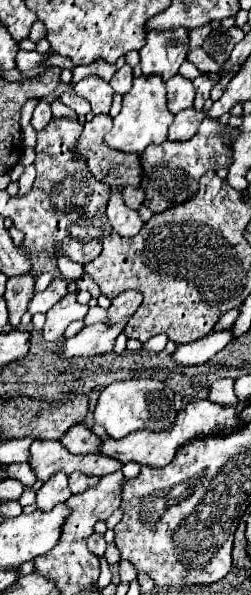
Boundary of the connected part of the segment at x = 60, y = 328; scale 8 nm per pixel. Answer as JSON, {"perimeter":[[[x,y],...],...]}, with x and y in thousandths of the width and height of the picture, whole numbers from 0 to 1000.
{"perimeter":[[[271,491],[223,514],[207,514],[183,528],[183,545],[167,555],[167,565],[183,571],[231,571],[247,568],[263,548],[295,538],[335,538],[351,524],[351,514],[327,514],[303,508],[303,494]]]}

